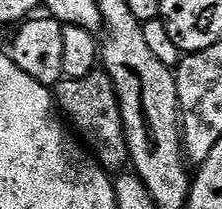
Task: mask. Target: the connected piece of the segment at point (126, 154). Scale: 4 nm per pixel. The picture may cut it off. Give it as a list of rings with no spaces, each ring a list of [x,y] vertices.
[[[95,69],[88,77],[79,79],[63,78],[62,82],[53,88],[52,94],[57,110],[65,116],[77,138],[89,148],[107,172],[115,173],[114,171],[130,163],[130,146],[126,143],[118,93],[105,70]]]

